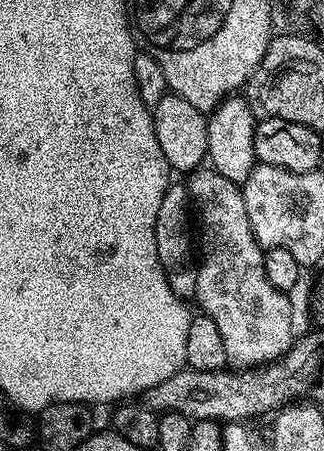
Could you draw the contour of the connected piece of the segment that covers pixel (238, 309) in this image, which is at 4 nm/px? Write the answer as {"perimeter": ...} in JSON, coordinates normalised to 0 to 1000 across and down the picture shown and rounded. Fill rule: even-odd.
{"perimeter":[[[645,366],[593,381],[577,412],[605,492],[608,486],[620,492],[602,670],[676,721],[710,816],[812,814],[843,805],[904,763],[904,681],[892,674],[895,656],[824,623],[812,596],[818,557],[793,541],[775,508],[744,415]]]}

